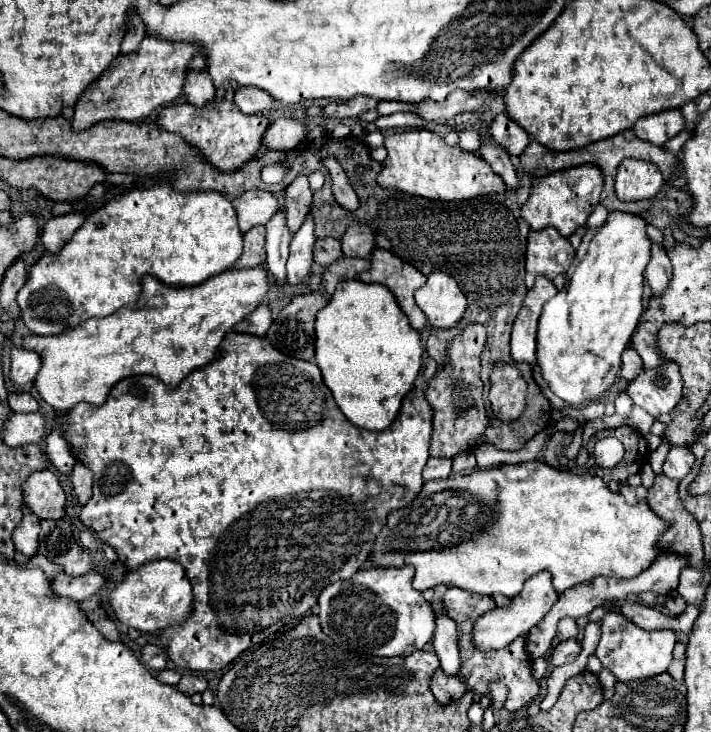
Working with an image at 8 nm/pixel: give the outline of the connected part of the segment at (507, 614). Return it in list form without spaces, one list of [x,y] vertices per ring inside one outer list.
[[[541,571],[537,575],[533,575],[523,591],[511,599],[511,603],[507,607],[497,607],[489,613],[485,613],[473,627],[473,643],[483,649],[483,651],[491,651],[491,649],[503,649],[507,647],[515,637],[519,635],[527,635],[531,627],[535,627],[549,611],[551,607],[559,601],[559,593],[553,591],[553,577],[547,571]]]

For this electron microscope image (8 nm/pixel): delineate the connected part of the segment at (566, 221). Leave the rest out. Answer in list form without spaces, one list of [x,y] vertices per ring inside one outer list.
[[[587,163],[557,173],[549,173],[543,177],[529,177],[529,185],[531,185],[529,199],[521,207],[523,221],[527,221],[533,231],[541,231],[545,227],[557,227],[563,237],[569,237],[587,223],[587,217],[599,203],[599,195],[603,189],[603,173],[599,167]]]

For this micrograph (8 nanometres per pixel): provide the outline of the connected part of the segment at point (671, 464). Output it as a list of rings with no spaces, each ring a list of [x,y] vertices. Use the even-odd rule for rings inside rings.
[[[675,445],[675,447],[671,447],[671,451],[669,451],[669,455],[667,455],[665,463],[663,463],[663,473],[667,477],[679,481],[689,473],[693,461],[695,461],[695,457],[693,457],[689,447],[677,447]]]

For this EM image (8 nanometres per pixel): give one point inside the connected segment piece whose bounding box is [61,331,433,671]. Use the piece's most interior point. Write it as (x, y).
(247, 474)

